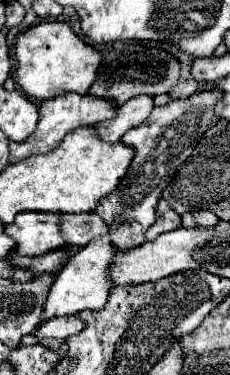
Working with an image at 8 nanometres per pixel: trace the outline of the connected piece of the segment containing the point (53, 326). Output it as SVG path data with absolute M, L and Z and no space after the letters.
M60 316L60 318L44 320L38 326L38 330L34 332L34 336L38 340L46 340L46 338L68 338L72 334L78 334L82 328L84 328L84 324L76 316Z

